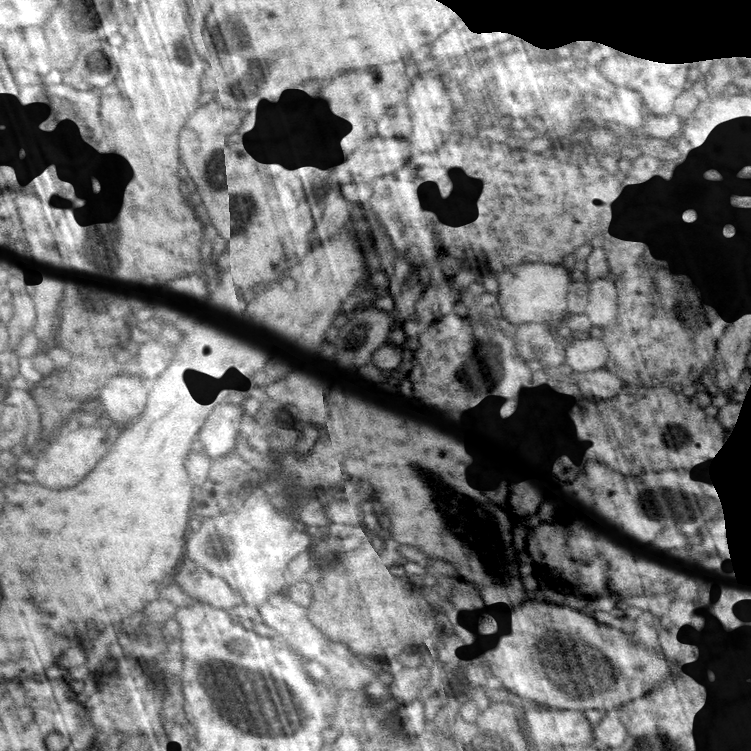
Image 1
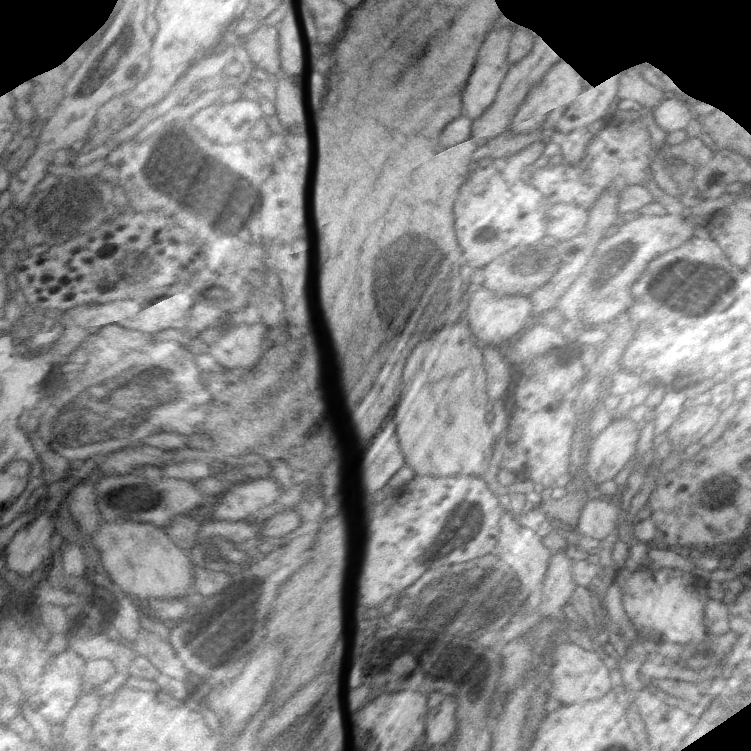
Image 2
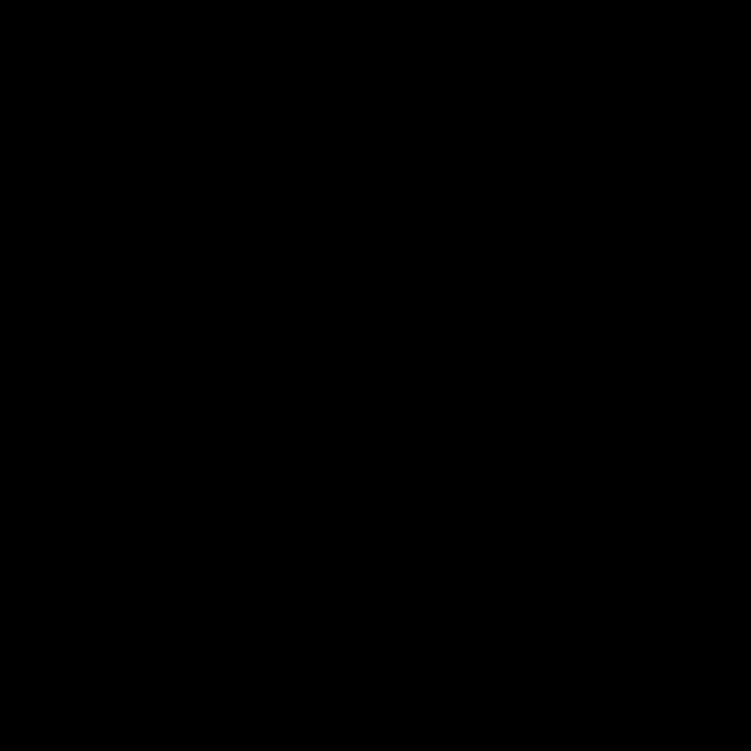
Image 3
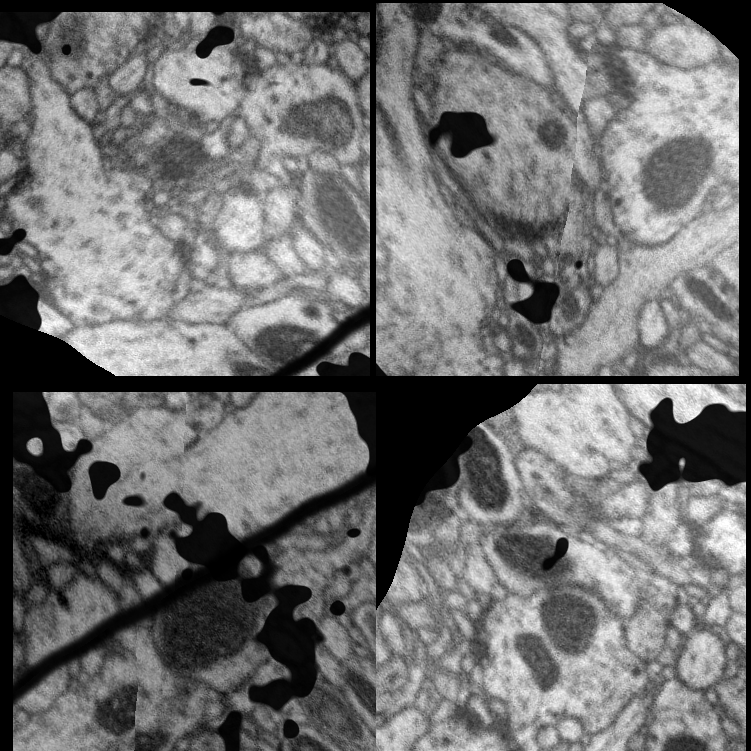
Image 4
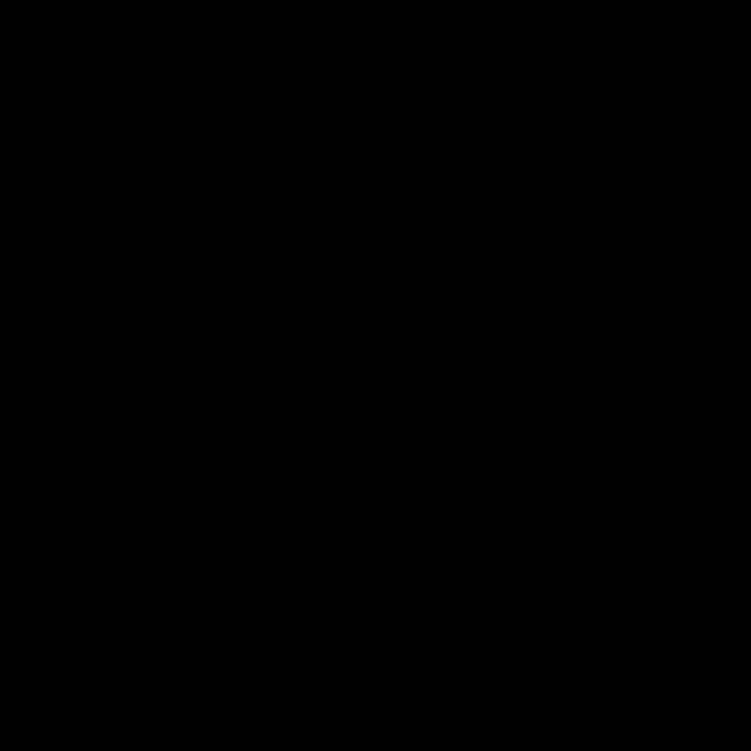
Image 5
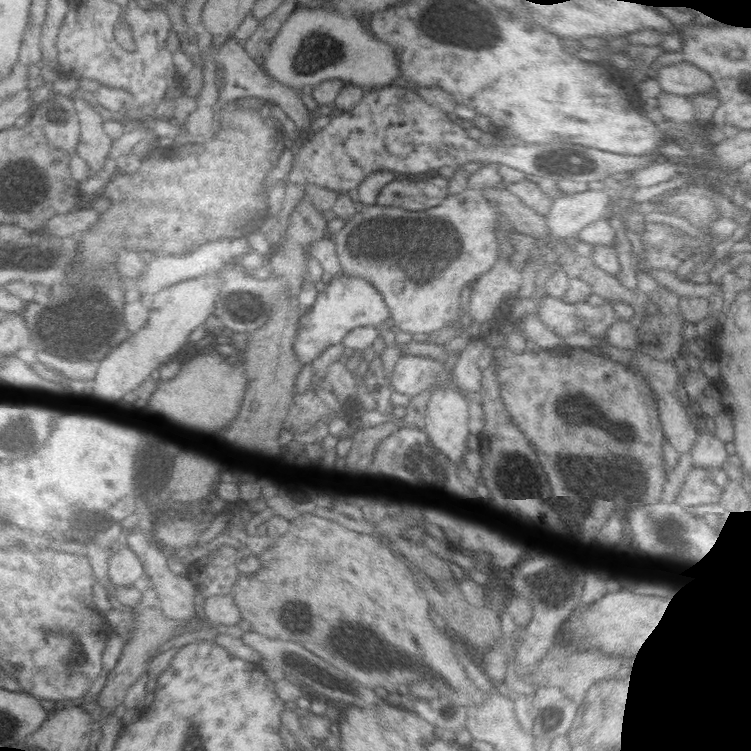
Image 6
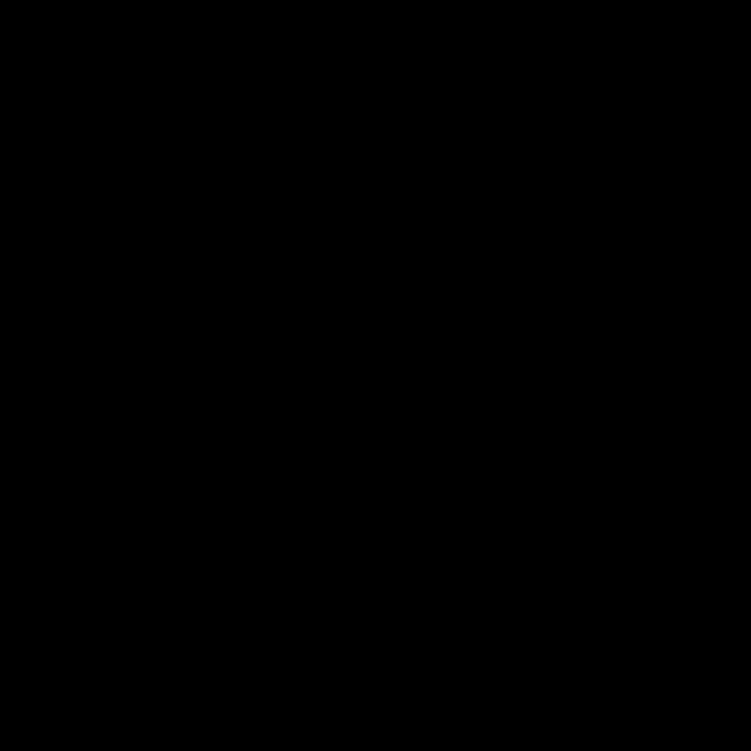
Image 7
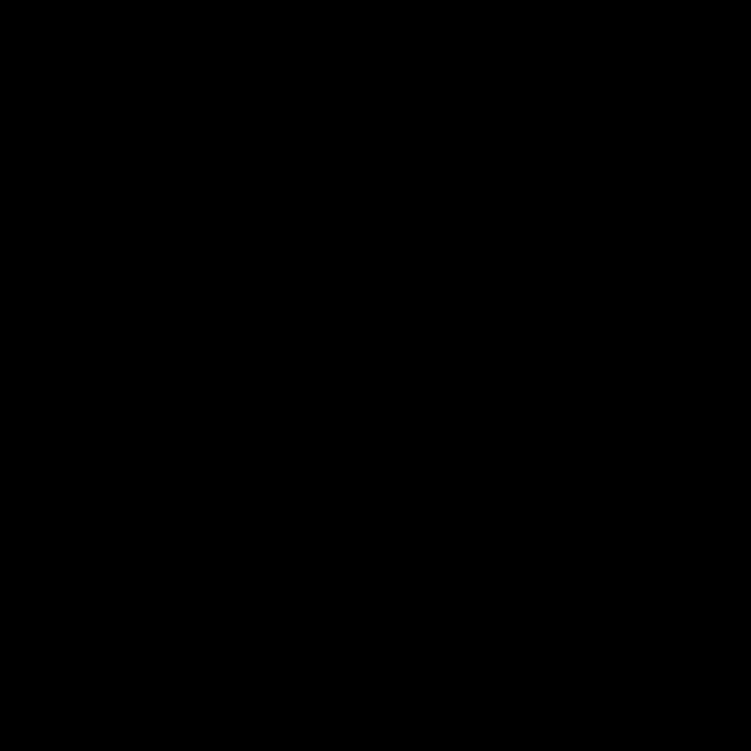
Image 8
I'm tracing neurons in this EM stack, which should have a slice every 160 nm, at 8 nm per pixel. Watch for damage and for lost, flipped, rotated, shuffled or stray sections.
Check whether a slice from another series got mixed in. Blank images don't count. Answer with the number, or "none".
2

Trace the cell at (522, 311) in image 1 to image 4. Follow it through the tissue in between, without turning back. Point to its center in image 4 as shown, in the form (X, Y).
(293, 110)

